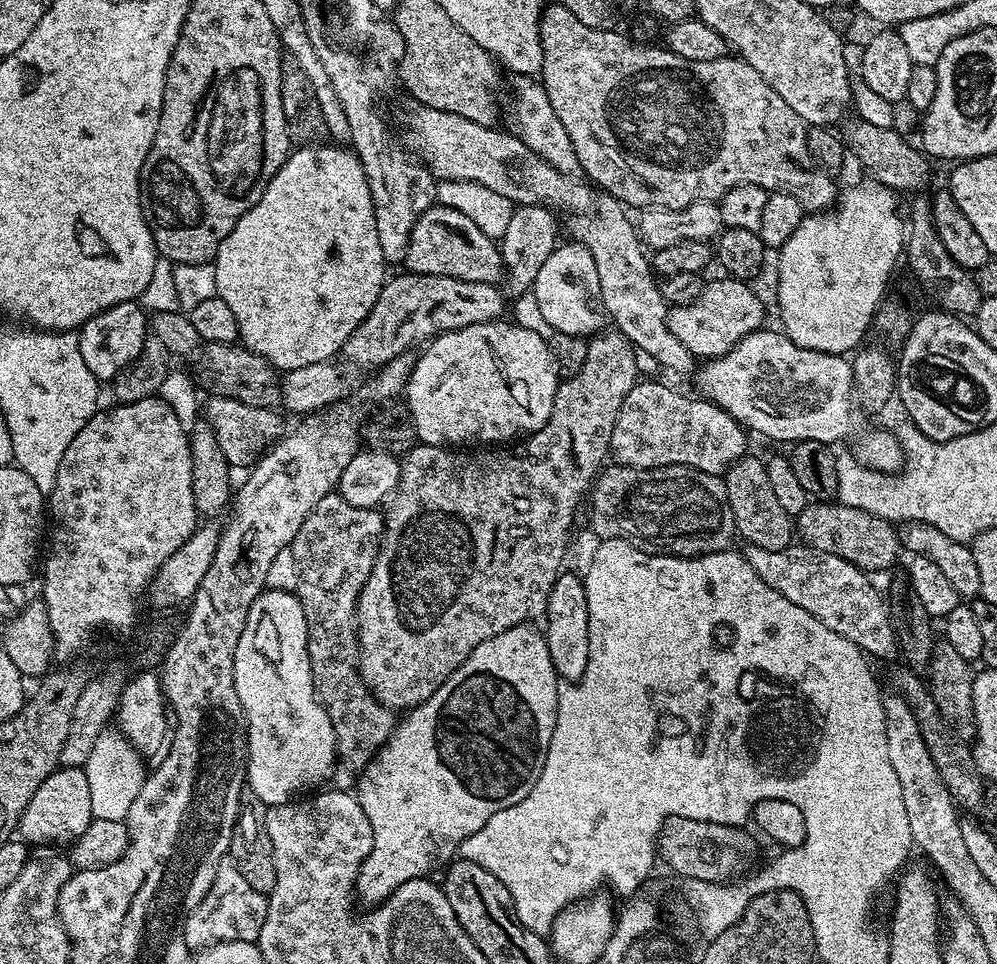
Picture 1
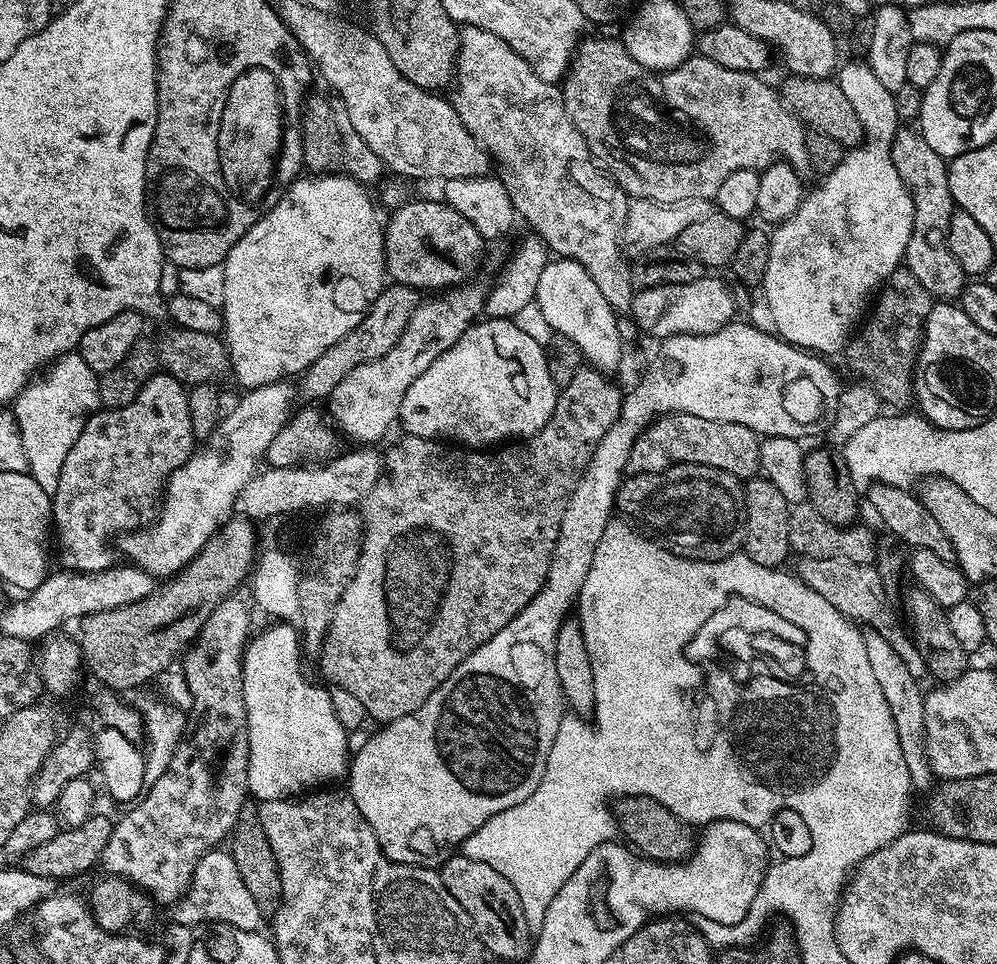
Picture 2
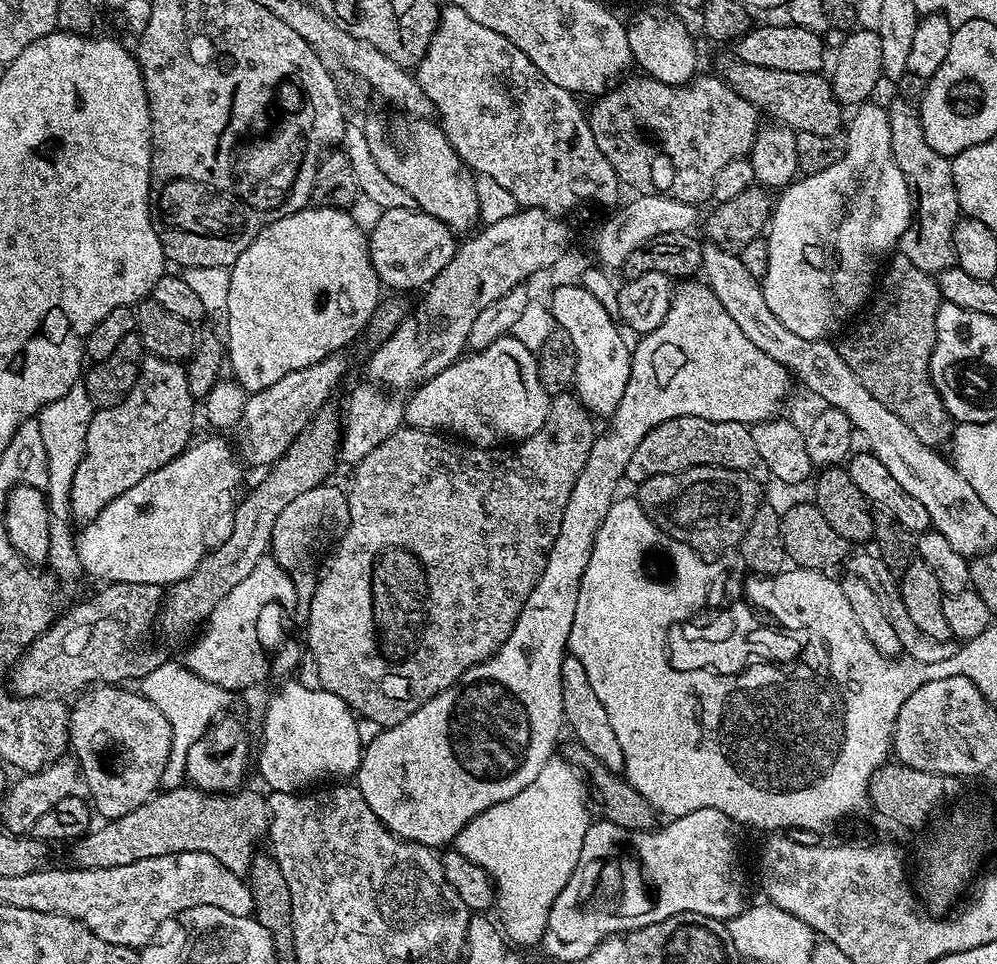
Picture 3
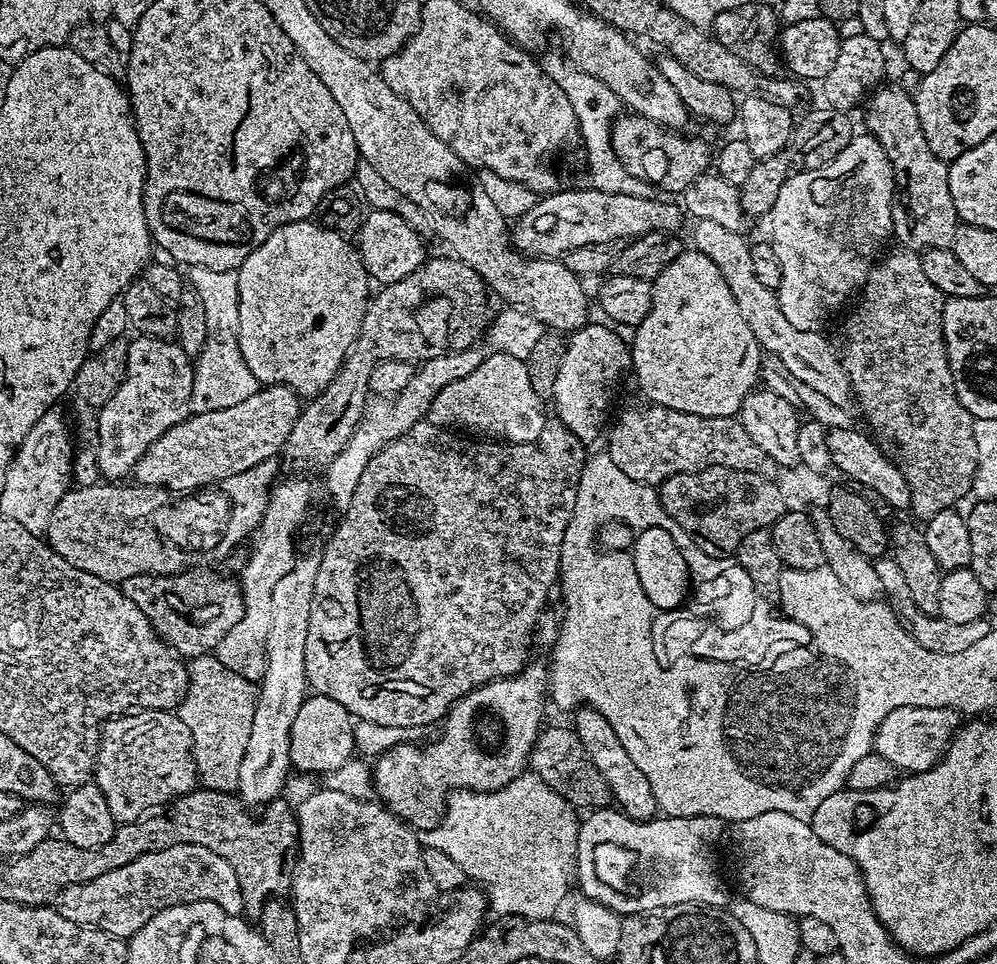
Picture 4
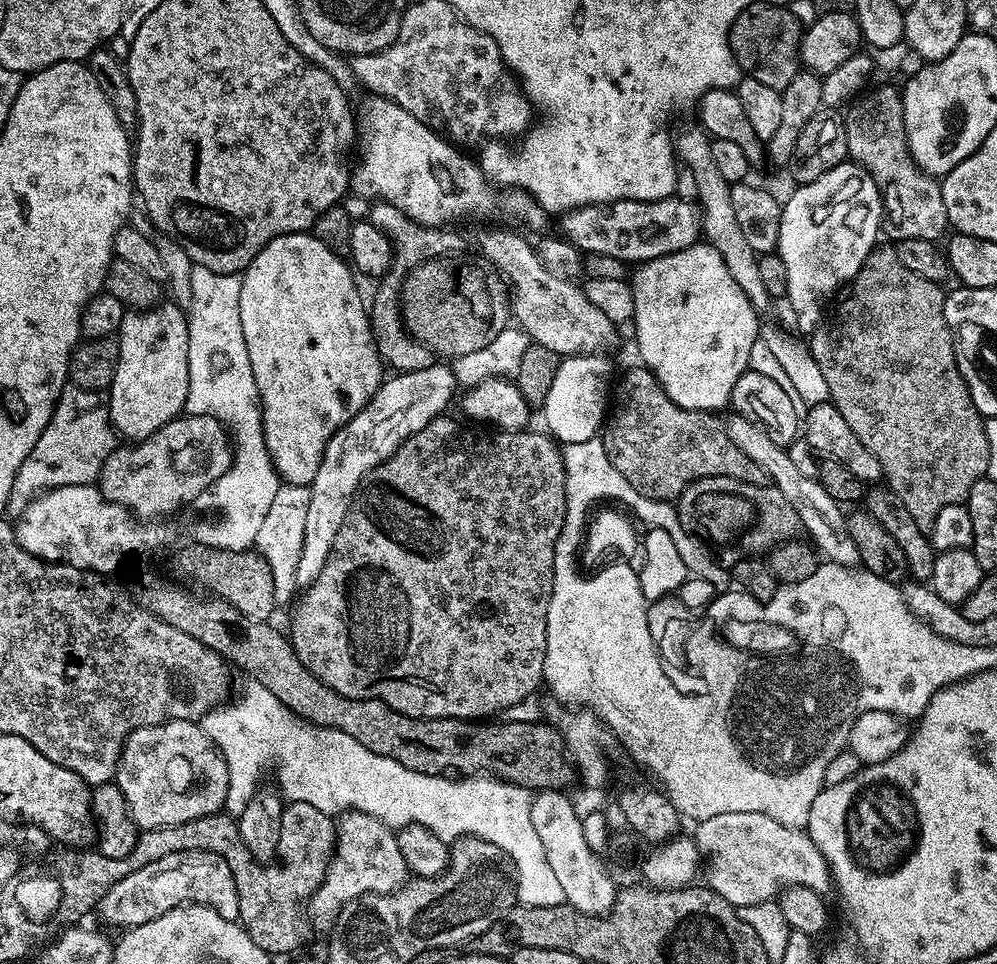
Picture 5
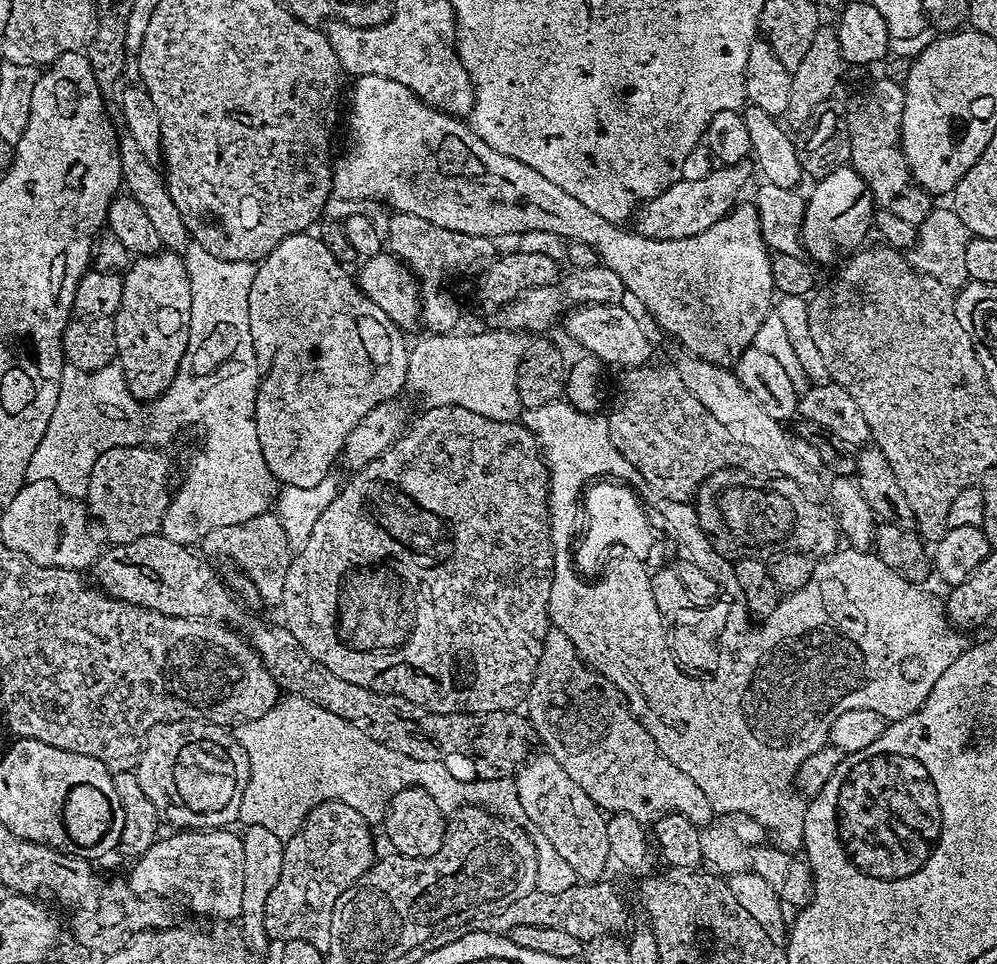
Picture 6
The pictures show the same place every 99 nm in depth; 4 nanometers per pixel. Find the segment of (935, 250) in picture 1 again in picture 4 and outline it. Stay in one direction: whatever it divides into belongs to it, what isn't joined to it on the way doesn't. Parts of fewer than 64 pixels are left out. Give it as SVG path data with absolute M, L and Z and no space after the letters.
M892 84L889 88L880 86L871 93L867 101L868 128L872 131L872 140L882 146L886 158L896 176L897 189L904 192L904 204L908 207L908 216L912 219L912 236L925 248L951 248L954 242L954 230L957 226L954 198L950 198L950 178L948 177L948 164L937 158L926 142L926 134L922 134L922 122L918 118L918 106L911 91Z

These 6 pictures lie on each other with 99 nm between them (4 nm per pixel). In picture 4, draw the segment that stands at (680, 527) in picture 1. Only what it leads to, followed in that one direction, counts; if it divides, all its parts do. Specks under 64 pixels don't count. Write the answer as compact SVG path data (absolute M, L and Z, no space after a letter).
M707 468L701 472L676 474L661 483L658 491L660 504L666 510L666 514L670 514L670 518L679 522L688 536L691 536L703 547L705 544L712 552L735 554L742 538L746 538L746 534L754 534L759 528L771 529L776 521L784 517L786 511L778 484L771 480L765 480L757 472L739 472L729 468Z

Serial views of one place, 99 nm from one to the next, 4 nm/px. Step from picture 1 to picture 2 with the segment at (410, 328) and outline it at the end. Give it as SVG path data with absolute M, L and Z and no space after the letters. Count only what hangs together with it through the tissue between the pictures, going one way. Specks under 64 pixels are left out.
M389 283L380 291L374 303L368 307L362 322L358 322L358 326L354 326L350 334L334 342L334 346L330 346L330 350L326 350L326 354L322 354L322 358L318 358L308 371L299 377L299 391L303 395L305 392L312 399L309 401L323 401L331 396L334 386L338 386L338 382L342 382L342 378L346 378L346 374L350 374L354 366L362 366L374 358L382 358L382 354L386 354L386 350L390 350L390 346L394 346L398 338L402 338L402 330L406 330L410 322L410 314L414 314L421 300L421 293L410 285Z

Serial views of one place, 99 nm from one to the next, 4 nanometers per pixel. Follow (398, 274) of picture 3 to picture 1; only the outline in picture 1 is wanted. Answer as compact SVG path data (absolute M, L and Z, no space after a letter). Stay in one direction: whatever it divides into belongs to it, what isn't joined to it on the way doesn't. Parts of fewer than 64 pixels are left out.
M441 204L431 206L416 221L409 236L403 263L409 272L438 274L442 277L487 284L499 283L503 279L505 269L499 245L487 238L466 214Z

